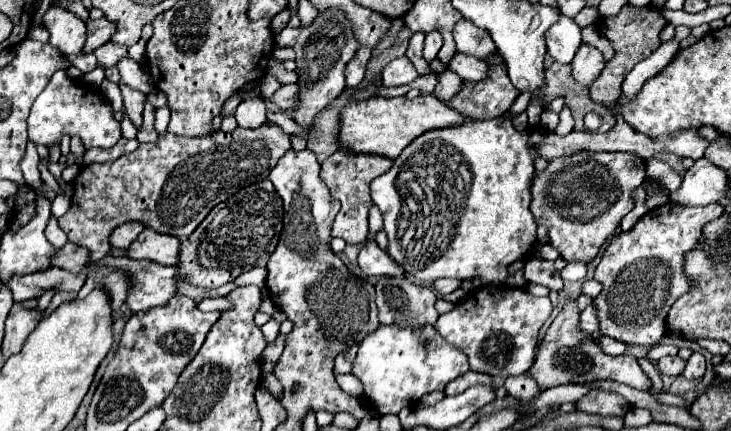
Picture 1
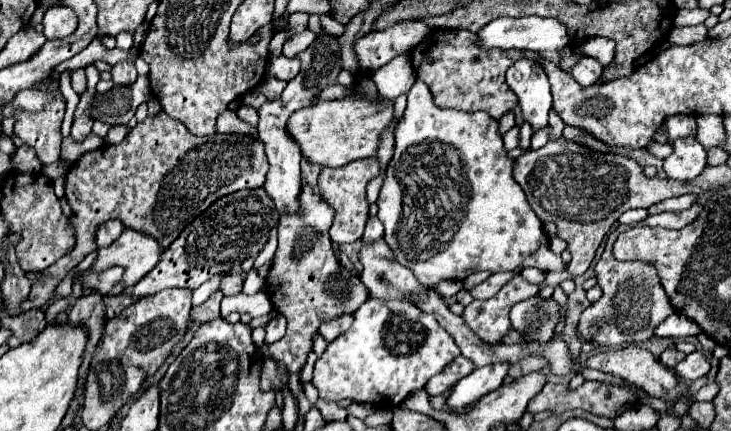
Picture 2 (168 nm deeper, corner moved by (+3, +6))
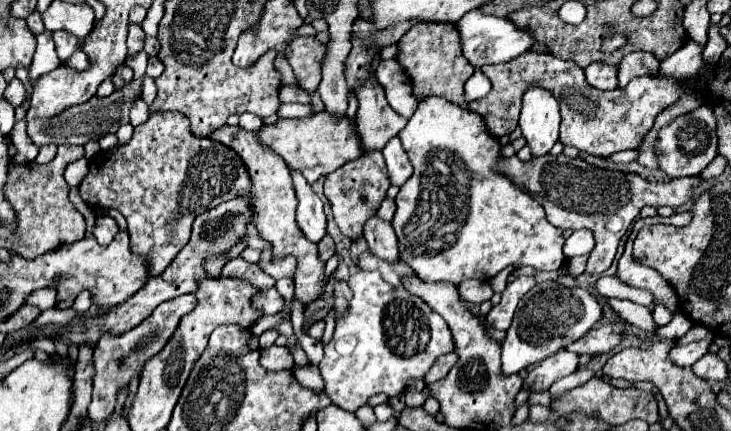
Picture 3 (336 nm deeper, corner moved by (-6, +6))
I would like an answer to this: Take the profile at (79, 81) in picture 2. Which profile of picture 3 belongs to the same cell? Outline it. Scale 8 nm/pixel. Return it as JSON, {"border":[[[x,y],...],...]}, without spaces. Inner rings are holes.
{"border":[[[143,50],[126,59],[125,64],[134,72],[133,82],[125,84],[125,88],[121,88],[121,90],[115,90],[111,96],[107,96],[107,98],[93,96],[89,102],[75,106],[75,108],[67,108],[57,116],[33,118],[31,122],[27,122],[27,134],[33,140],[33,144],[39,148],[47,146],[47,144],[85,144],[89,140],[99,140],[105,134],[115,134],[119,130],[119,126],[129,124],[129,108],[131,108],[133,100],[139,98],[139,94],[141,94],[141,76],[145,74],[147,60],[149,60],[149,56]]]}

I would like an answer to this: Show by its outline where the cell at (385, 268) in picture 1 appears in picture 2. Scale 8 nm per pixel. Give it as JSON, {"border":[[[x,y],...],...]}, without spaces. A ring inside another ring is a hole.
{"border":[[[370,218],[368,224],[366,224],[366,230],[364,230],[364,236],[362,236],[362,242],[364,244],[370,244],[370,242],[376,242],[378,238],[382,238],[384,234],[384,226],[378,218]]]}

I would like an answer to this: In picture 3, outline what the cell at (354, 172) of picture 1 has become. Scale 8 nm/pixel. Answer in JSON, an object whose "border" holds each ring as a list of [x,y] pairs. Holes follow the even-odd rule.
{"border":[[[381,152],[365,154],[363,158],[357,158],[355,162],[347,162],[339,170],[335,170],[331,176],[327,176],[325,196],[331,202],[331,210],[333,210],[339,230],[347,238],[355,240],[355,238],[363,236],[363,224],[367,222],[367,218],[371,214],[377,212],[381,200],[387,196],[389,186],[391,186],[391,182],[389,182],[387,166],[385,166]]]}

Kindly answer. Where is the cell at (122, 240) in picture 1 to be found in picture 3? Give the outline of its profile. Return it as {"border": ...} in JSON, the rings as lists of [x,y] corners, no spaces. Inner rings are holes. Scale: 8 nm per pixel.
{"border":[[[103,214],[103,216],[97,216],[97,218],[95,218],[93,236],[97,238],[97,242],[99,242],[101,246],[107,246],[107,244],[115,238],[115,234],[117,234],[117,232],[119,232],[117,222],[115,222],[111,216]]]}

